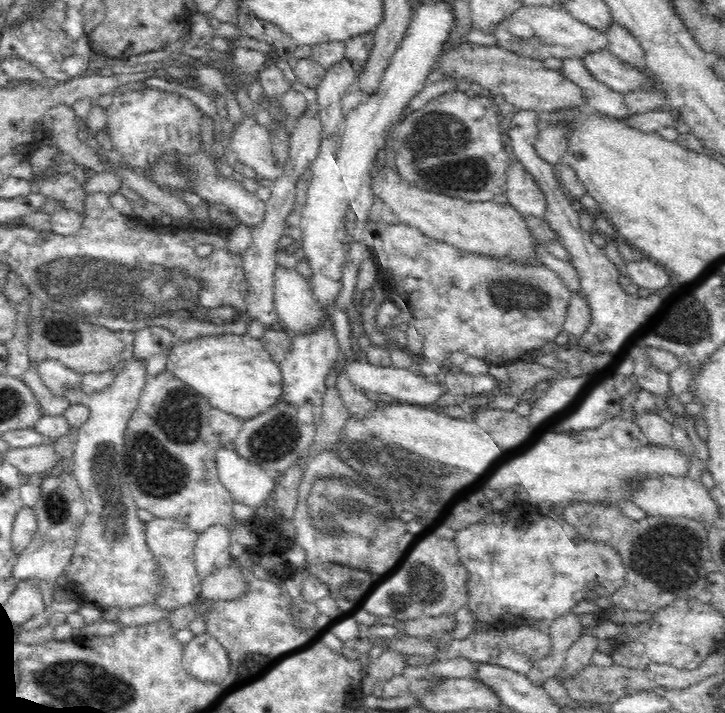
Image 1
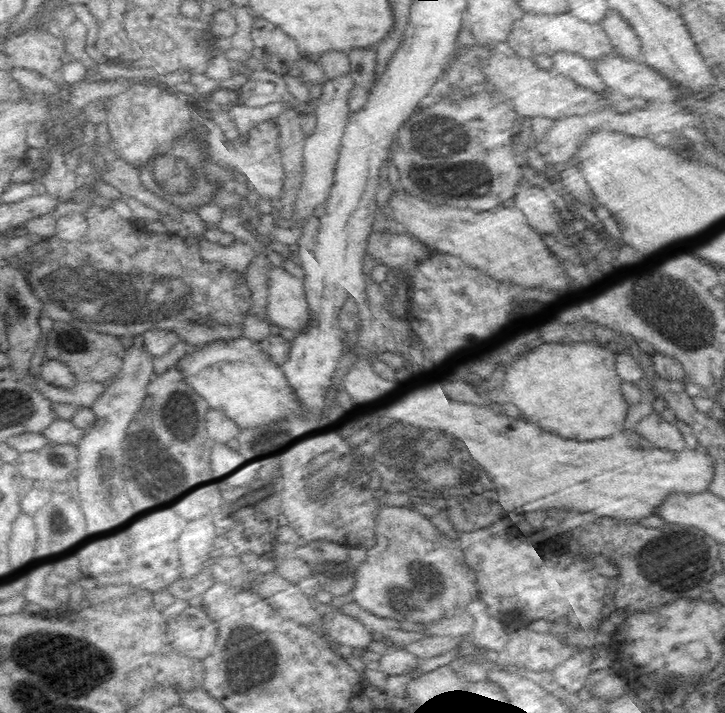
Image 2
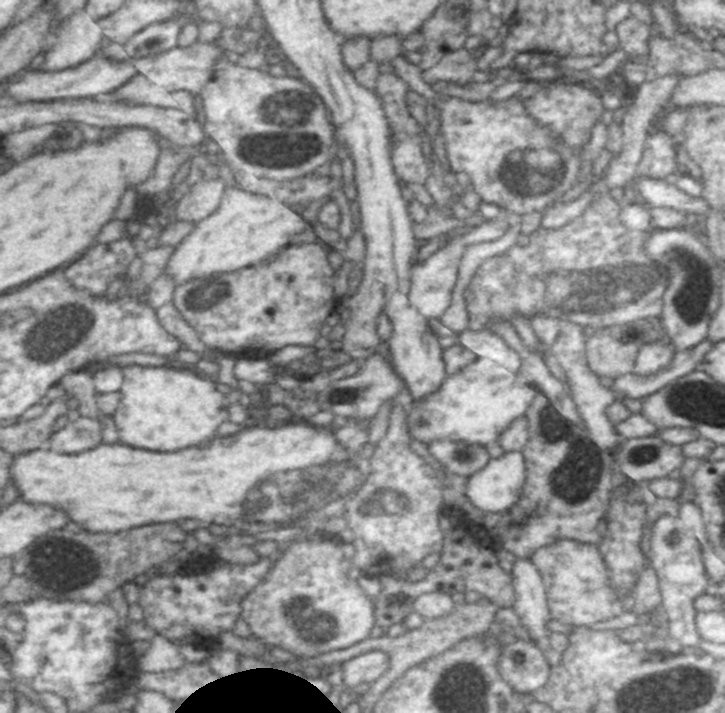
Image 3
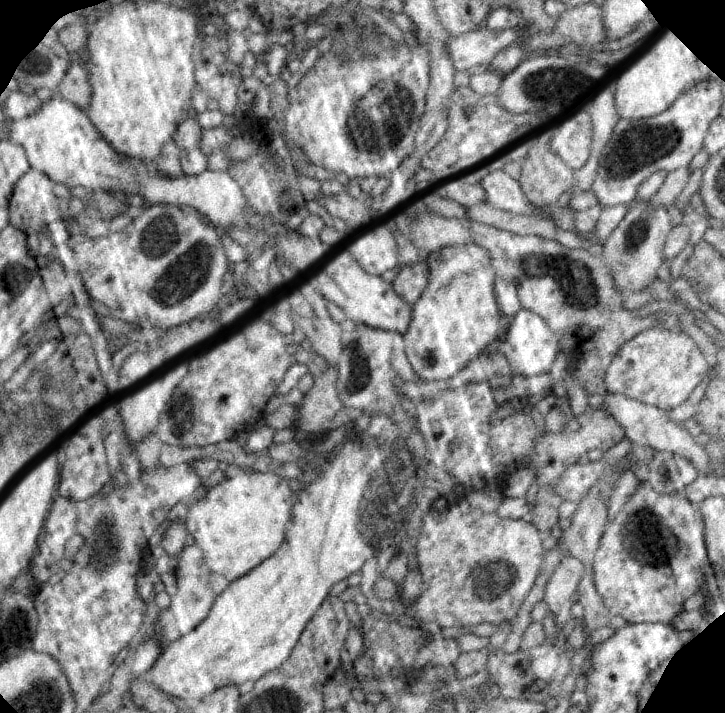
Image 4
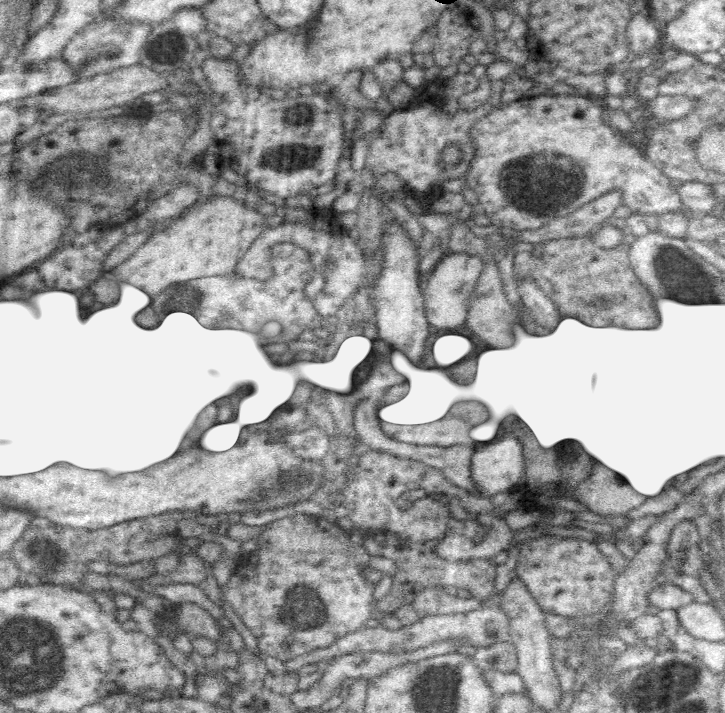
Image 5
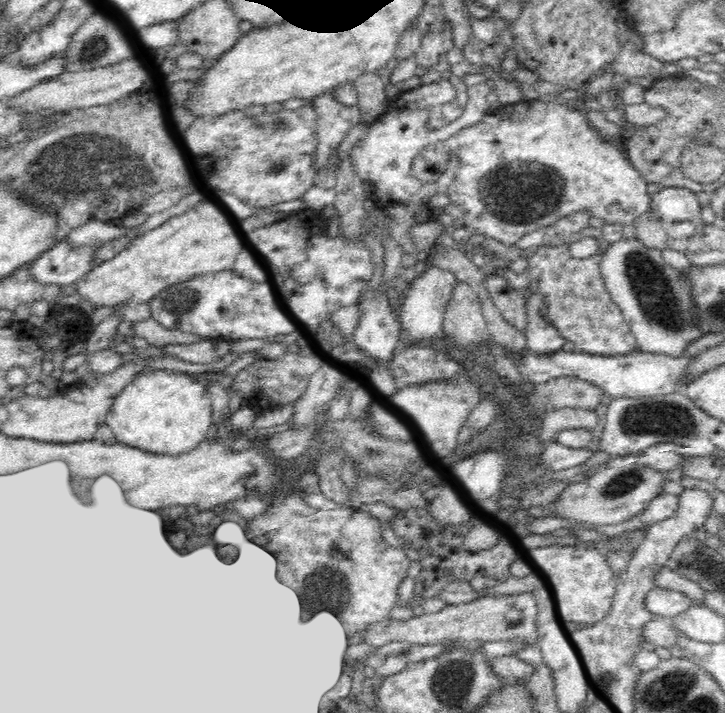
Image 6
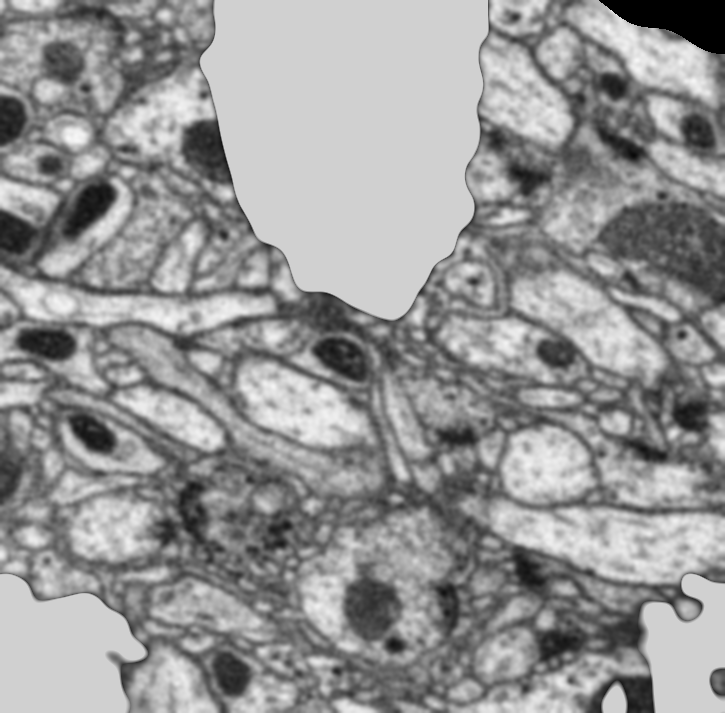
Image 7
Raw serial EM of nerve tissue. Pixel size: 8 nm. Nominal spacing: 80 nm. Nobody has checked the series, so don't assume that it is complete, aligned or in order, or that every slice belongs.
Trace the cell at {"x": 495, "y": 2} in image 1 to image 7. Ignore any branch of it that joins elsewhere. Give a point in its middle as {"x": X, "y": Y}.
{"x": 559, "y": 54}

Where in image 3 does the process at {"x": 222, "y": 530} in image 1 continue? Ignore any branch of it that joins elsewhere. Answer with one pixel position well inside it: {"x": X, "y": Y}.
{"x": 531, "y": 602}

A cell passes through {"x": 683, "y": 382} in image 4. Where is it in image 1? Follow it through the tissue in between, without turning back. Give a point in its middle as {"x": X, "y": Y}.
{"x": 172, "y": 541}

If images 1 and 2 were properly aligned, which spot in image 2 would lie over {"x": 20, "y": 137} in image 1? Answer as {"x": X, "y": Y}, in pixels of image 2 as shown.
{"x": 20, "y": 142}

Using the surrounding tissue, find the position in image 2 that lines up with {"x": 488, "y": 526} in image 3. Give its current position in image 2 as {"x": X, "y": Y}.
{"x": 234, "y": 496}

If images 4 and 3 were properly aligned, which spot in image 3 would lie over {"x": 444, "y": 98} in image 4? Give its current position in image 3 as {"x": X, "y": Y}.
{"x": 591, "y": 202}

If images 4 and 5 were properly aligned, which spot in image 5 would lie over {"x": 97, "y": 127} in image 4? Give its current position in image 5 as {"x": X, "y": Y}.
{"x": 330, "y": 0}

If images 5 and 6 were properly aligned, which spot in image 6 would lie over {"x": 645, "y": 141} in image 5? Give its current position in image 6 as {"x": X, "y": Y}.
{"x": 627, "y": 148}

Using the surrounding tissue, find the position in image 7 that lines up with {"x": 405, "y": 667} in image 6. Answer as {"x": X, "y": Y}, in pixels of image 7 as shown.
{"x": 277, "y": 666}

